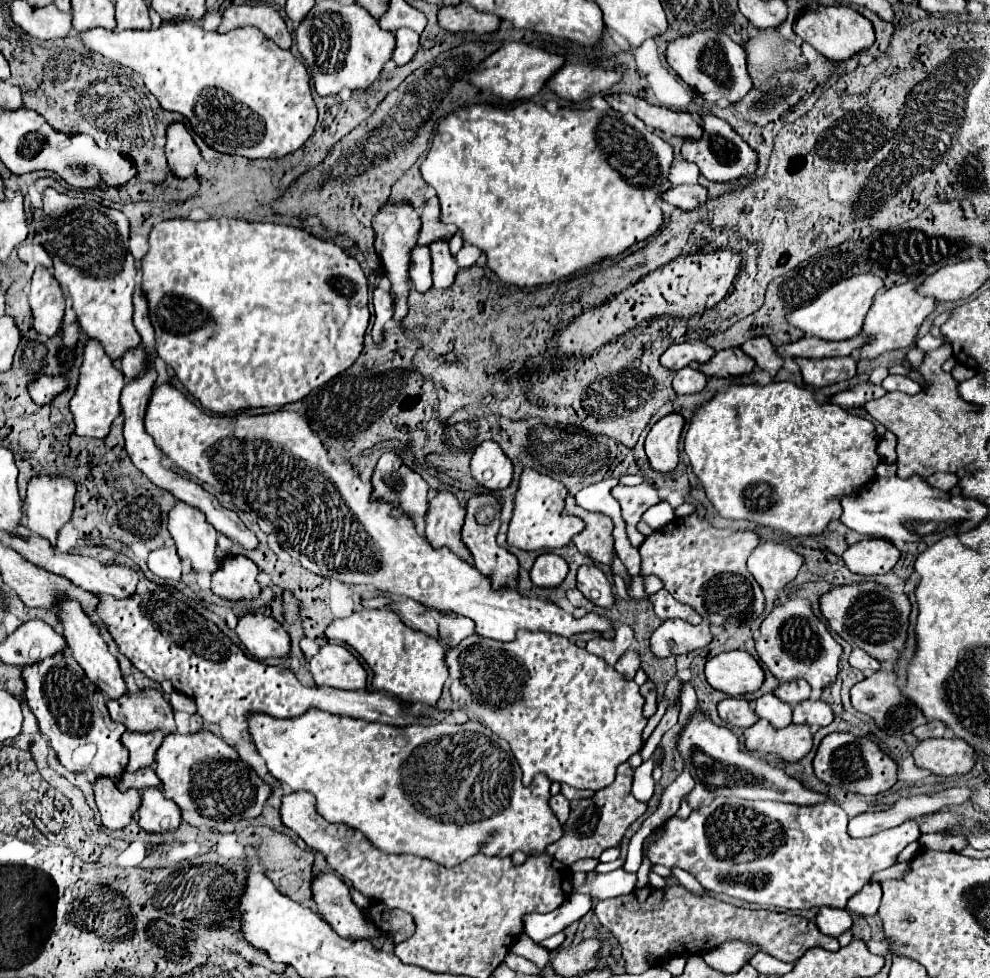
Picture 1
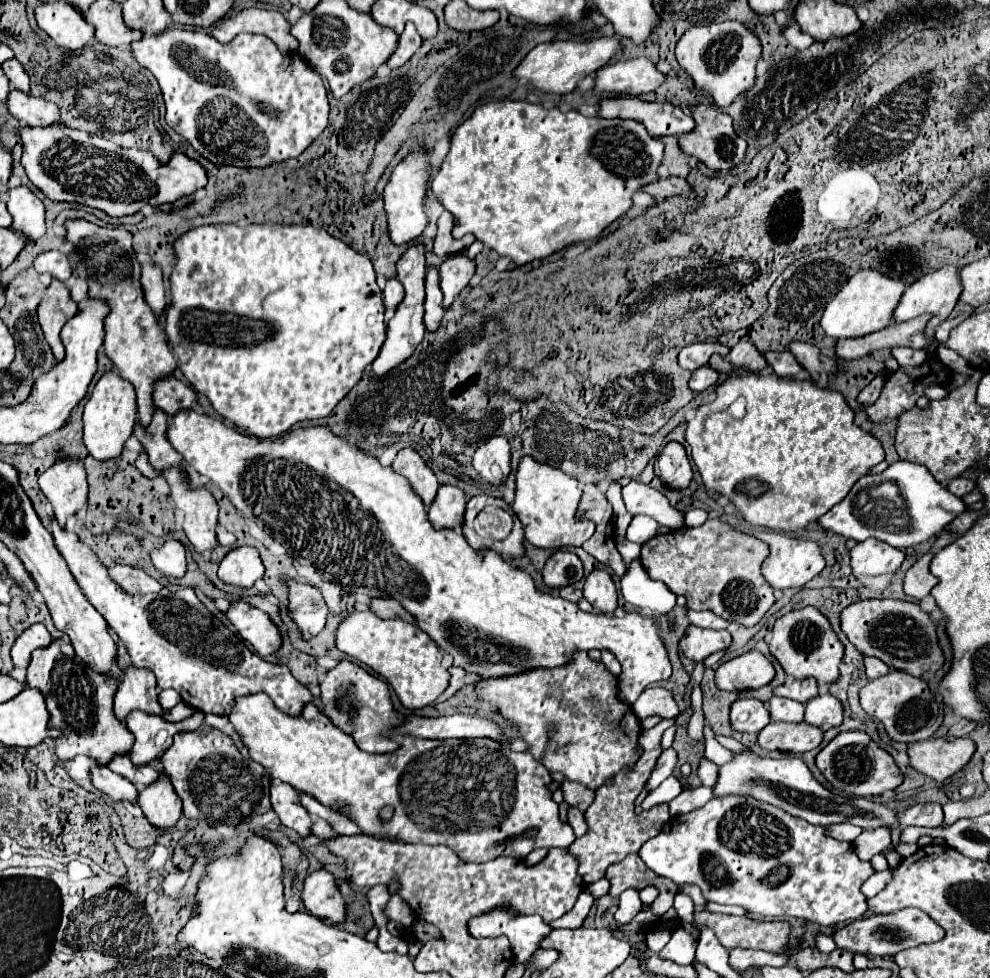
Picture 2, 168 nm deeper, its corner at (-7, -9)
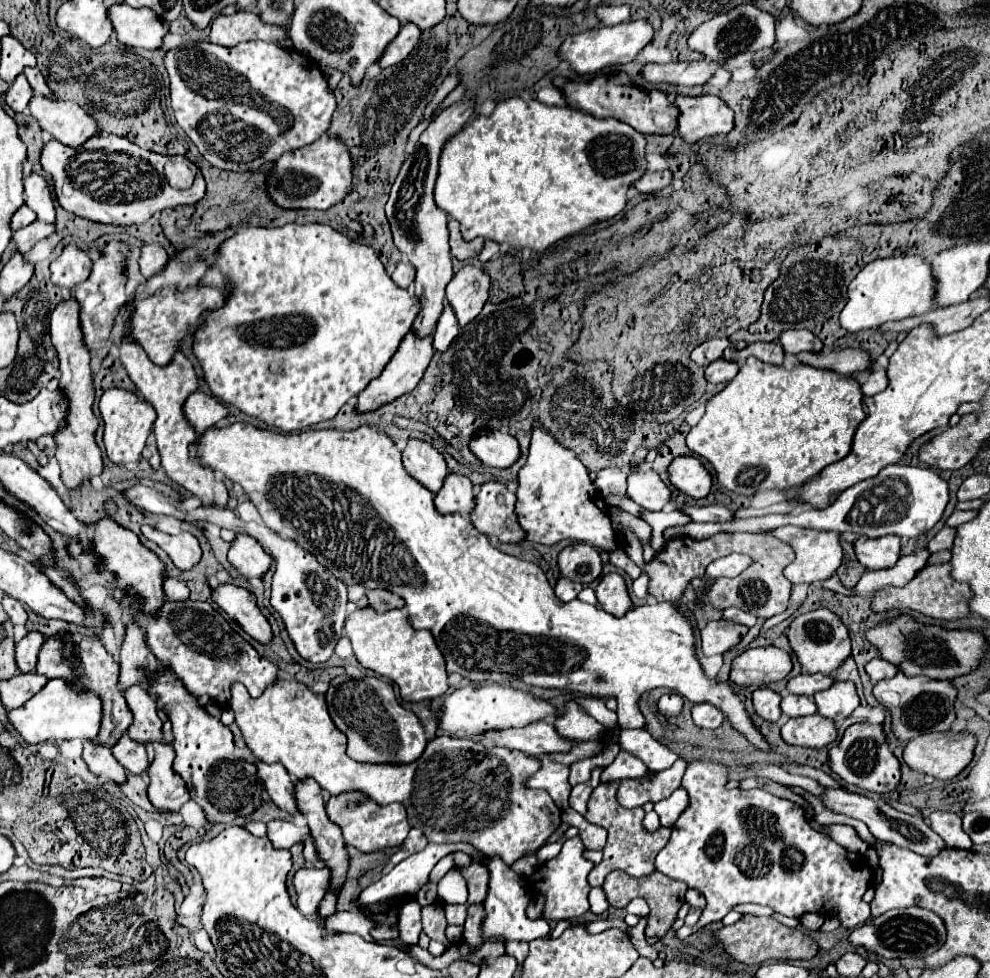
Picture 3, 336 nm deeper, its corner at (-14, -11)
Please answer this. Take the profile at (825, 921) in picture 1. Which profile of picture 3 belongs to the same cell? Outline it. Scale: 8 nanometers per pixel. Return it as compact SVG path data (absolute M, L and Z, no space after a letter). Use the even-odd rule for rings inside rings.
M907 907L905 911L891 909L883 913L881 917L875 917L875 921L871 919L865 925L853 929L849 935L849 941L851 945L871 949L883 959L893 959L893 957L925 959L943 947L943 943L947 941L947 929L943 919L937 913L929 909L921 909L921 907Z

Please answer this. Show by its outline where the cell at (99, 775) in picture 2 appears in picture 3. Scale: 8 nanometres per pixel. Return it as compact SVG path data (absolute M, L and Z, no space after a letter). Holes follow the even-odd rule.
M85 739L83 741L83 759L85 759L87 767L91 769L91 773L95 773L95 775L105 773L111 781L125 783L125 769L113 757L113 753L107 745Z

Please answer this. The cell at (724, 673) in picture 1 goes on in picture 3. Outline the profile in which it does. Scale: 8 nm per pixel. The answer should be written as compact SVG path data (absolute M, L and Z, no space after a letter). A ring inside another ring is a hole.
M775 645L747 649L733 659L731 681L737 685L769 685L781 681L793 669L791 655Z

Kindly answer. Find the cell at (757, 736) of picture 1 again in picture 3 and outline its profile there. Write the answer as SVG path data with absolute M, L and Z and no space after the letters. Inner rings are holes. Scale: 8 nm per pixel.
M819 713L789 719L781 727L781 735L791 745L803 745L803 747L825 747L837 739L835 723L827 717L821 717Z

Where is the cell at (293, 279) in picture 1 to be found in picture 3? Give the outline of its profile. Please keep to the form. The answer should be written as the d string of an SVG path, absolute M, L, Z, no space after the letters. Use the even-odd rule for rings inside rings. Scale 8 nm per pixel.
M309 223L309 225L285 225L285 227L241 227L231 239L227 239L221 249L217 261L211 265L209 273L203 277L201 285L213 285L217 289L229 289L229 299L225 307L205 313L205 327L201 327L195 333L195 345L193 351L203 367L205 381L211 387L213 395L221 401L235 405L243 413L261 419L263 423L277 427L283 433L305 429L313 423L327 421L339 413L339 409L355 395L359 395L371 379L379 377L385 369L385 365L391 361L391 357L397 353L399 343L403 337L411 331L411 325L421 311L421 301L415 295L409 295L407 289L401 289L393 283L393 279L387 275L383 263L375 255L375 251L363 243L351 241L339 231L331 229L329 225Z

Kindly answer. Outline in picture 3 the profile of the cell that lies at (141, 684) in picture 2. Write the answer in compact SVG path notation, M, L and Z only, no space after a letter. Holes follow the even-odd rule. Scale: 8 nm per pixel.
M127 623L127 635L121 645L121 677L119 677L119 689L125 691L131 685L139 685L147 681L147 675L143 669L157 669L159 661L155 659L153 651L147 645L143 629L135 623Z

